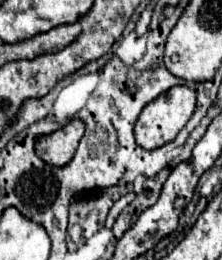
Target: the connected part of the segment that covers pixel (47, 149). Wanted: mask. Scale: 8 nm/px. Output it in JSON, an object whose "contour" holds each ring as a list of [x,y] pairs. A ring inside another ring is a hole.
{"contour":[[[70,119],[62,129],[34,141],[36,155],[50,165],[66,165],[74,157],[82,133],[84,123],[80,119]]]}

